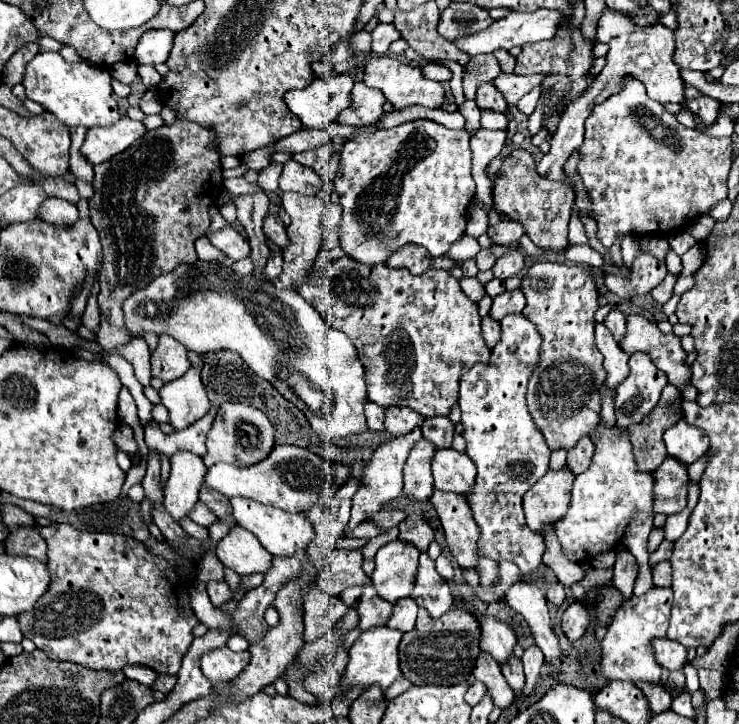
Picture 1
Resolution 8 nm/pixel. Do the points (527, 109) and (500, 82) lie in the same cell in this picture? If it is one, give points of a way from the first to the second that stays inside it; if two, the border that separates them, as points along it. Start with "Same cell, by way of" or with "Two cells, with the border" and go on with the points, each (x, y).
Two cells, with the border (516, 106), (516, 103), (523, 96), (525, 96), (525, 94), (528, 94), (533, 88), (540, 87)

